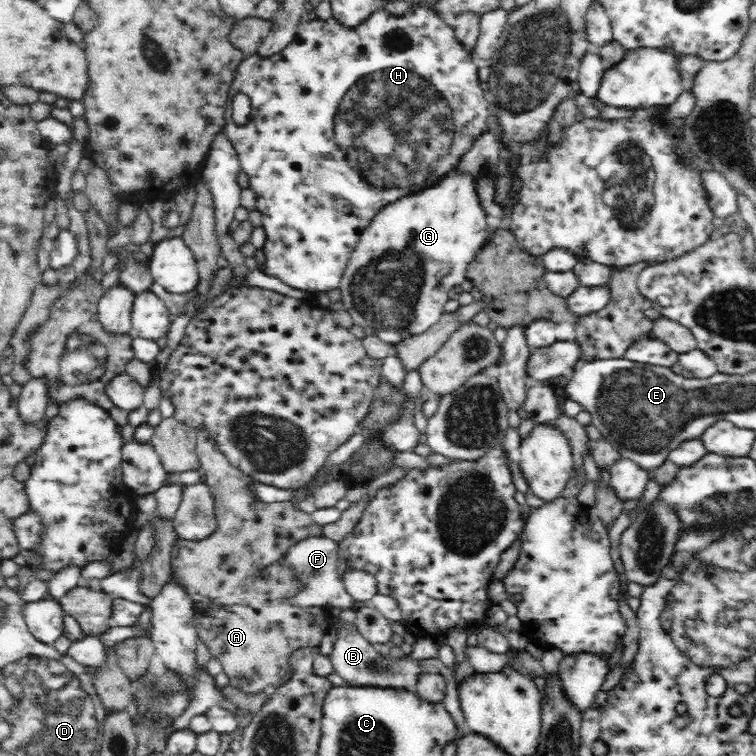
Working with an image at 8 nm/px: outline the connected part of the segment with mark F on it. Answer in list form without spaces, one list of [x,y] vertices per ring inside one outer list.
[[[320,536],[318,538],[306,538],[288,550],[288,562],[292,563],[292,567],[296,567],[296,570],[303,576],[303,583],[307,584],[306,589],[295,597],[296,602],[298,602],[296,606],[307,609],[312,606],[349,609],[354,605],[355,598],[345,590],[343,579],[340,578],[338,572],[338,546],[339,543],[336,540]]]

